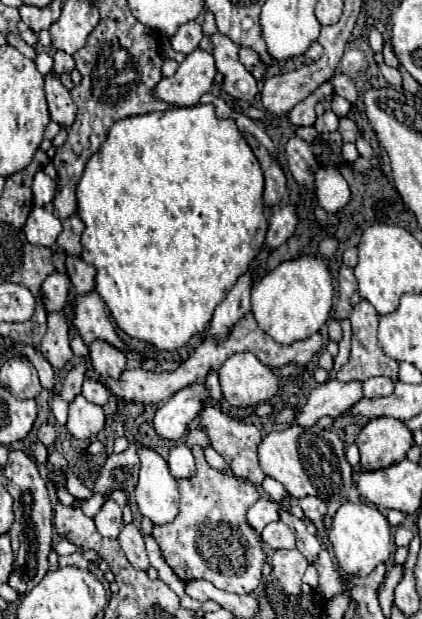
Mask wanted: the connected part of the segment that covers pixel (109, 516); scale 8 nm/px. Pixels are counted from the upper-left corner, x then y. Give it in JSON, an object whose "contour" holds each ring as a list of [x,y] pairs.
{"contour":[[[105,502],[97,516],[93,518],[97,532],[107,538],[117,538],[121,528],[123,528],[123,518],[121,518],[121,506],[117,502]]]}

